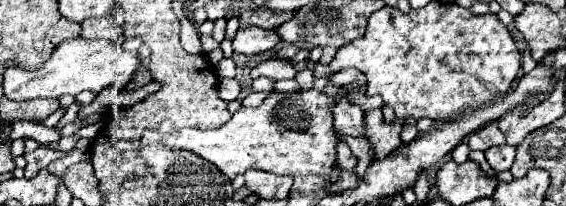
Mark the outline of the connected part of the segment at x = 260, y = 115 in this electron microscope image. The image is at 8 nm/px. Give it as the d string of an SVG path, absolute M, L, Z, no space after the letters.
M321 91L303 93L271 93L259 107L241 107L223 127L201 131L185 127L173 135L159 135L151 129L143 131L141 145L163 143L175 149L189 149L217 165L229 179L247 169L261 169L275 175L309 175L329 177L337 163L337 143L333 131L333 99Z

